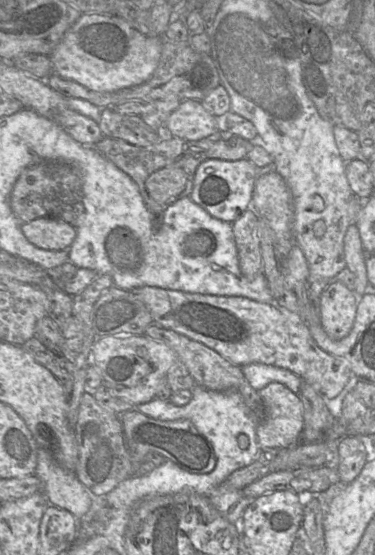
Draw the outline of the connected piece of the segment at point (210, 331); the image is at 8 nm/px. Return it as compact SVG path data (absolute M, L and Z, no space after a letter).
M152 286L135 288L131 292L146 305L153 323L204 344L238 367L261 363L287 369L299 376L303 382L311 384L323 398L327 399L337 397L344 389L349 389L354 381L343 360L325 352L316 344L302 317L283 307L242 296L217 296Z

